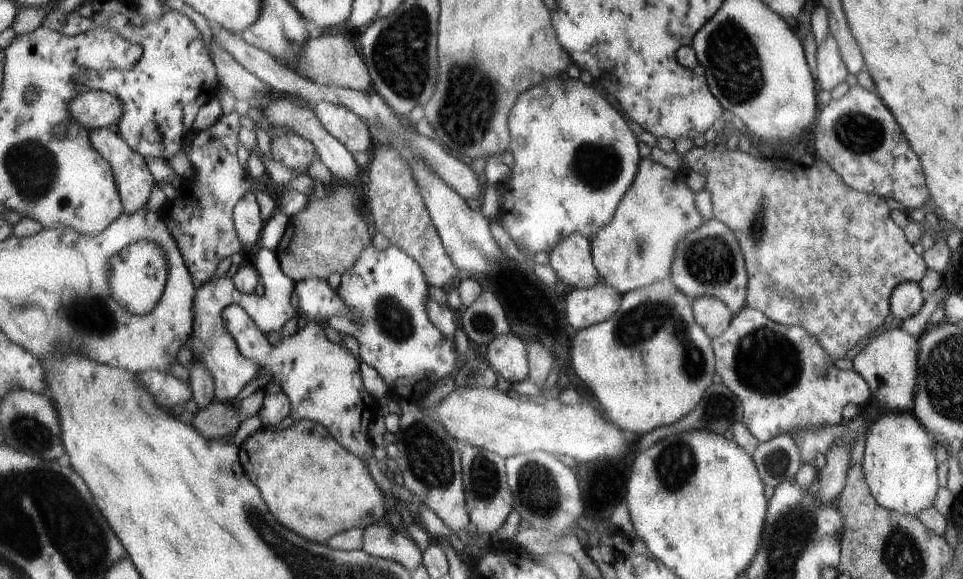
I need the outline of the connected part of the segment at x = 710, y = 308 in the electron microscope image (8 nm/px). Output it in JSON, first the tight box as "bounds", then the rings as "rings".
{"bounds":[695,296,734,338],"rings":[[[703,296],[695,299],[695,313],[707,335],[718,338],[731,326],[734,314],[723,300],[715,296]]]}

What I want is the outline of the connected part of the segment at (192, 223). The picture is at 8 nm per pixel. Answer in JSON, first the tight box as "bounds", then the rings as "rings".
{"bounds":[160,110,257,286],"rings":[[[233,110],[230,114],[224,114],[218,124],[197,134],[189,155],[197,174],[192,179],[186,179],[183,186],[177,188],[175,199],[168,201],[160,210],[171,232],[175,233],[175,237],[179,240],[194,279],[201,286],[213,280],[212,276],[216,272],[220,272],[220,264],[224,264],[224,260],[228,260],[228,256],[236,256],[236,252],[242,253],[242,248],[245,247],[235,221],[235,208],[244,196],[257,186],[253,176],[249,174],[244,163],[240,162],[240,158],[238,158],[238,142],[240,142],[240,130],[242,130],[240,116],[239,112]]]}

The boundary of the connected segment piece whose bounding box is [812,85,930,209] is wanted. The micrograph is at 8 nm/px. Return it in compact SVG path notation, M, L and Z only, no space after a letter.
M860 85L850 87L842 98L832 99L828 105L820 106L812 129L814 130L814 148L820 159L831 166L850 188L875 194L883 199L892 198L906 208L926 208L926 202L930 200L930 196L928 196L928 187L924 182L920 160L912 152L898 122L894 120L894 116L888 112L888 108L882 104L882 100L876 94L872 94Z

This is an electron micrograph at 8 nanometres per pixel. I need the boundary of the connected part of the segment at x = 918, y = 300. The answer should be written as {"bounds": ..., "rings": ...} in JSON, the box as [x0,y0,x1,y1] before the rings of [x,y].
{"bounds":[889,280,923,322],"rings":[[[910,280],[899,284],[892,291],[889,298],[889,312],[895,321],[901,322],[918,314],[923,301],[922,289],[919,284]]]}

